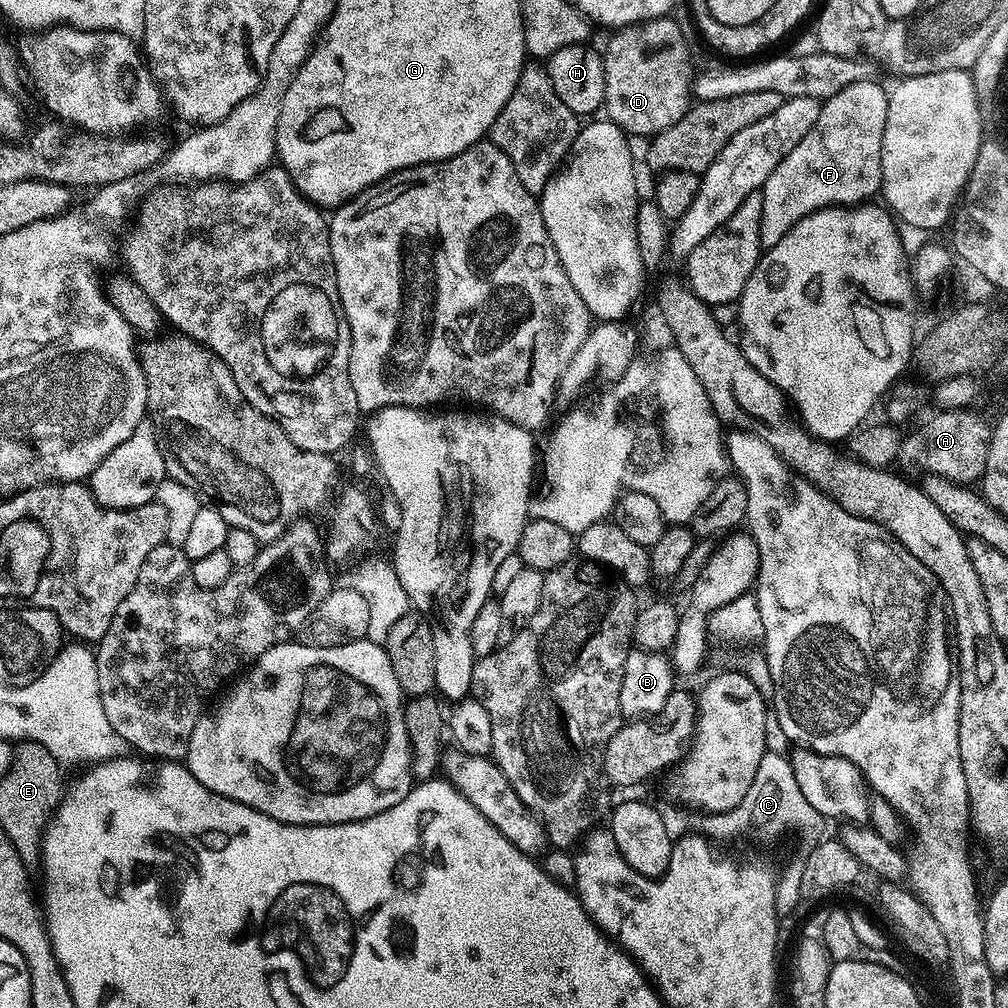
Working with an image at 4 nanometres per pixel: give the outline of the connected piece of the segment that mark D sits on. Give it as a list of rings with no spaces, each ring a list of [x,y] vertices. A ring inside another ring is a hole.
[[[653,18],[642,24],[629,24],[613,32],[616,33],[609,38],[608,45],[602,48],[606,78],[603,115],[614,121],[629,137],[657,136],[683,118],[694,100],[694,72],[692,76],[692,64],[688,61],[688,44],[684,41],[684,32],[672,18]]]

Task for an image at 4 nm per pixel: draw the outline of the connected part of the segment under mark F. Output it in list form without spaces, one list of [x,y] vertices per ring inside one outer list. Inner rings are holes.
[[[871,78],[846,86],[846,90],[838,90],[834,98],[821,103],[813,129],[766,178],[762,189],[761,249],[778,246],[803,216],[823,208],[862,204],[880,192],[887,109],[886,88]]]

